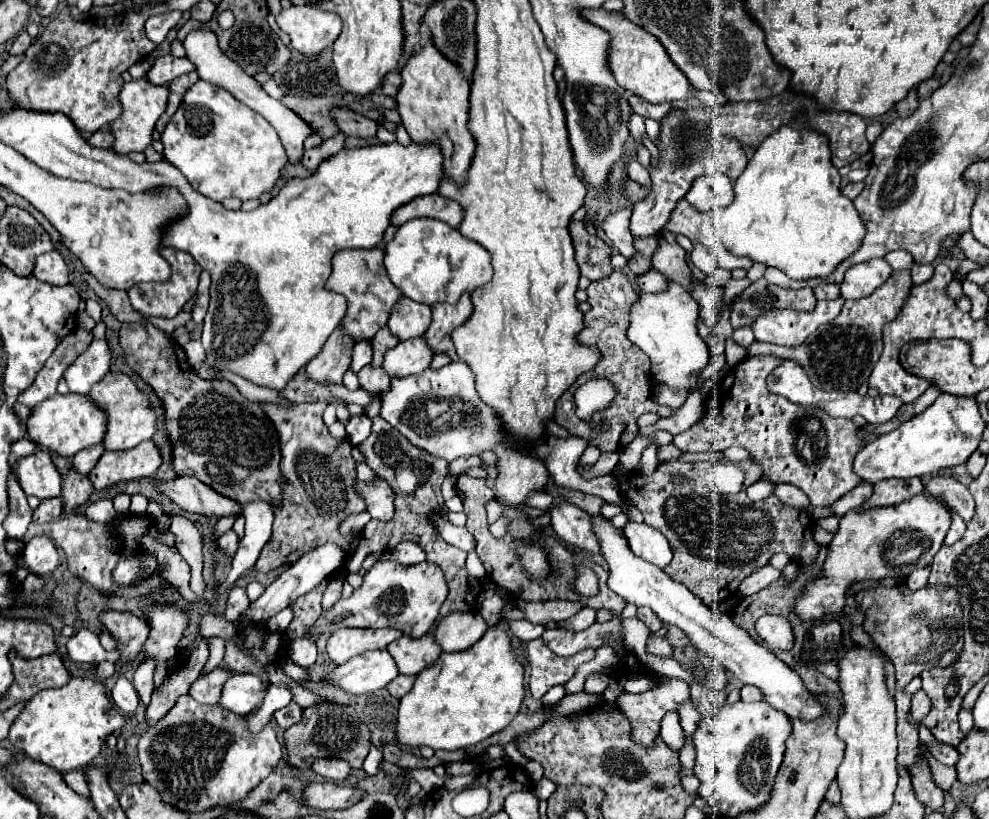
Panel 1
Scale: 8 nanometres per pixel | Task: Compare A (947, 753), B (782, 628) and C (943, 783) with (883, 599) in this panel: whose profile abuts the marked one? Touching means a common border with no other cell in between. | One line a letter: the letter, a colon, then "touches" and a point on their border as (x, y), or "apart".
A: touches (918, 732)
B: apart
C: touches (923, 750)

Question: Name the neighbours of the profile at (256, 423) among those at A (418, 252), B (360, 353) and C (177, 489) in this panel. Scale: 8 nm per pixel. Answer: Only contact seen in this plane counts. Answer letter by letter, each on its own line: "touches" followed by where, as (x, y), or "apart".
A: apart
B: apart
C: touches (212, 488)

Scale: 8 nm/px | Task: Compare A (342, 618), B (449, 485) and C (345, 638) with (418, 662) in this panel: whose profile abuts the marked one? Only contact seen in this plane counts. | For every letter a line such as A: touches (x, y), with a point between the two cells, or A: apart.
A: touches (413, 637)
B: apart
C: touches (393, 641)

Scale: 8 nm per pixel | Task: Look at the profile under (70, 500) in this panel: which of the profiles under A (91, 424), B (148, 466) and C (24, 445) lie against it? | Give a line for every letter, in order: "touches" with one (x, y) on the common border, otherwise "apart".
A: touches (61, 456)
B: touches (91, 482)
C: apart

